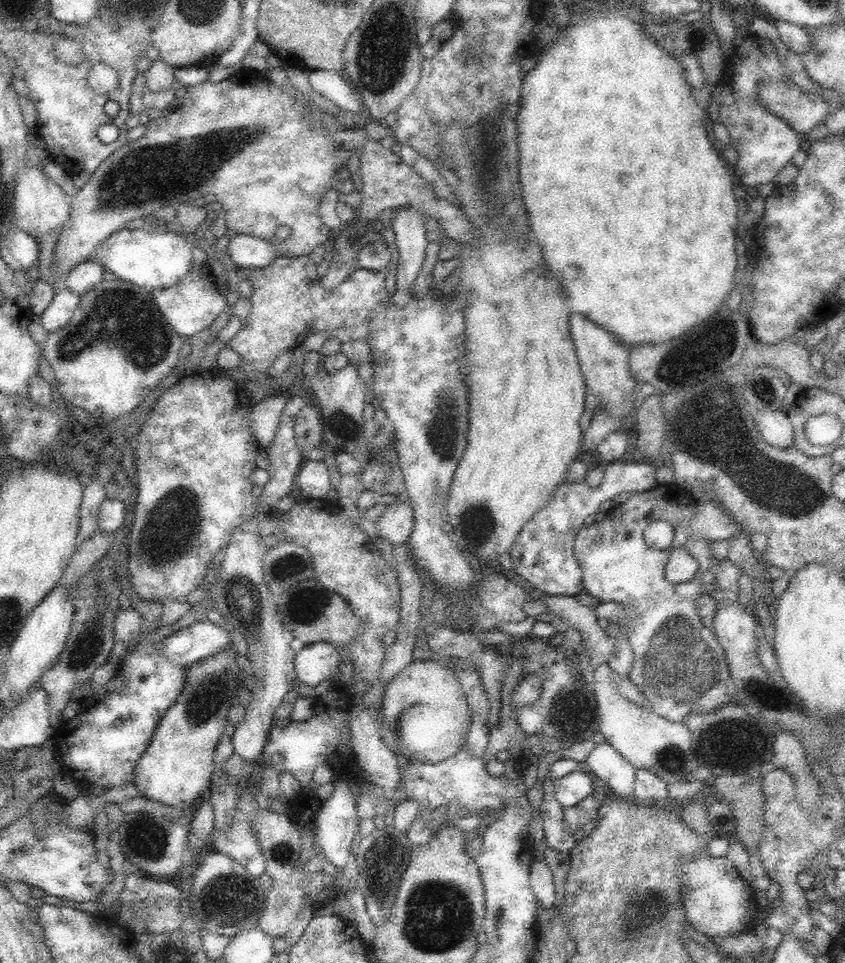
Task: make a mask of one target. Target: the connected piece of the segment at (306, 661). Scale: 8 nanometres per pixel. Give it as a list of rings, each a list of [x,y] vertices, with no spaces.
[[[315,643],[306,646],[295,655],[293,665],[299,683],[313,688],[322,681],[336,681],[339,674],[340,652],[327,643]]]

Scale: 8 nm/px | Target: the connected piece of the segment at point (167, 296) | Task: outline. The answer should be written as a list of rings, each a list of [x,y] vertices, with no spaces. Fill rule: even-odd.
[[[192,263],[191,270],[178,284],[170,288],[152,290],[152,298],[156,306],[168,321],[168,324],[183,338],[194,336],[197,332],[211,326],[212,322],[226,308],[227,300],[220,292],[211,268]]]

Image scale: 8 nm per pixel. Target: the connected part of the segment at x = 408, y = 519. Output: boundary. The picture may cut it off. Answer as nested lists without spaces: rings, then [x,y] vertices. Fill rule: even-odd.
[[[409,500],[386,505],[376,523],[376,536],[384,537],[393,546],[405,544],[414,526],[414,513]]]

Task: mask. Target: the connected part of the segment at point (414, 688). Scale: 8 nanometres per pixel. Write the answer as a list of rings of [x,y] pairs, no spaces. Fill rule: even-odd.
[[[414,661],[391,679],[381,701],[380,736],[408,762],[437,764],[453,758],[464,746],[472,717],[466,694],[453,669],[436,661]]]

